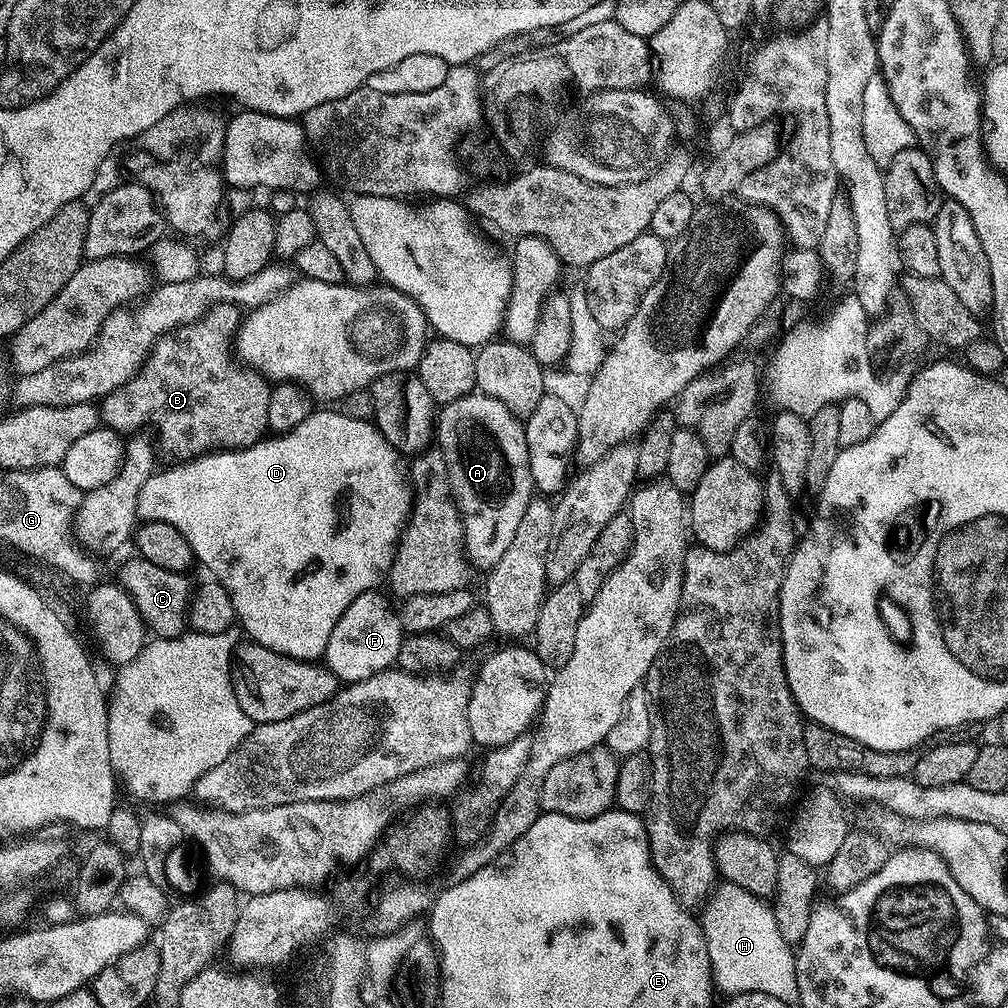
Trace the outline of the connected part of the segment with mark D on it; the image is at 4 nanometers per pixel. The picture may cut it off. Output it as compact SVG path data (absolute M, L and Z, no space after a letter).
M314 410L310 418L306 418L306 422L302 422L294 430L265 438L259 444L242 448L239 452L213 452L207 456L199 456L191 462L168 466L172 468L166 469L165 472L153 472L146 486L142 486L142 498L138 498L138 502L156 502L160 516L154 517L153 521L166 522L182 530L194 550L196 560L204 563L212 571L209 573L219 580L220 585L230 594L239 627L244 627L243 635L247 639L255 640L256 643L283 656L316 662L323 657L326 642L330 642L330 634L334 626L338 626L338 618L346 614L346 606L350 606L350 602L354 602L358 594L379 589L385 583L396 547L410 517L414 497L405 465L403 468L400 460L401 453L397 452L394 446L390 446L390 442L386 442L386 438L372 420L350 418L339 410Z

